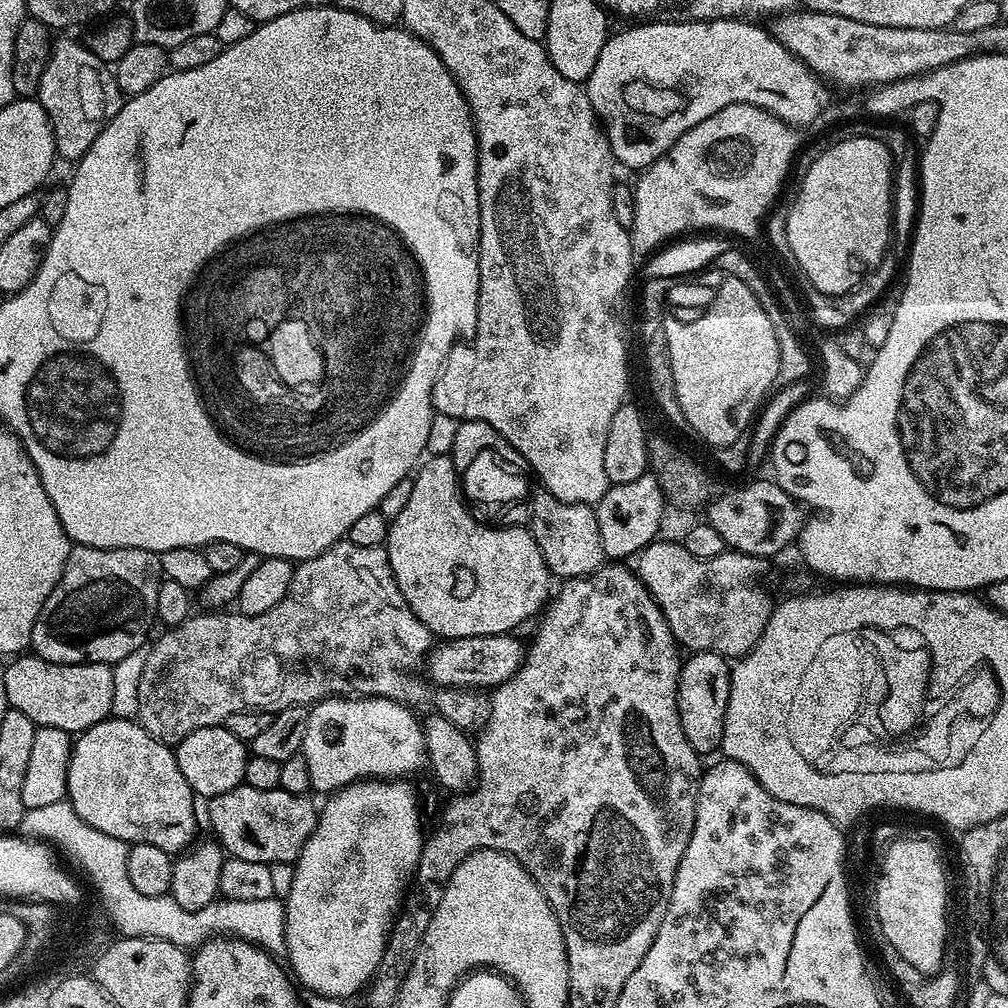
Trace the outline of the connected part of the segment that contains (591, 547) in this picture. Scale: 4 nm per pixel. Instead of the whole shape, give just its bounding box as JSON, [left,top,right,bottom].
[526,490,605,577]

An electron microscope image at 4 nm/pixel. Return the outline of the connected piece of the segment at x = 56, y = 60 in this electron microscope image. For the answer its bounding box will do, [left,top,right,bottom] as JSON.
[36,39,122,162]

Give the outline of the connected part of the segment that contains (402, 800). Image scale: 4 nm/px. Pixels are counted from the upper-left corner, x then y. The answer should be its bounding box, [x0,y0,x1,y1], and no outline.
[284,778,425,1001]

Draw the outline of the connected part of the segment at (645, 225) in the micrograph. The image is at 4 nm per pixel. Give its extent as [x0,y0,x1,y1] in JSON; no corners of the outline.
[630,104,800,254]

